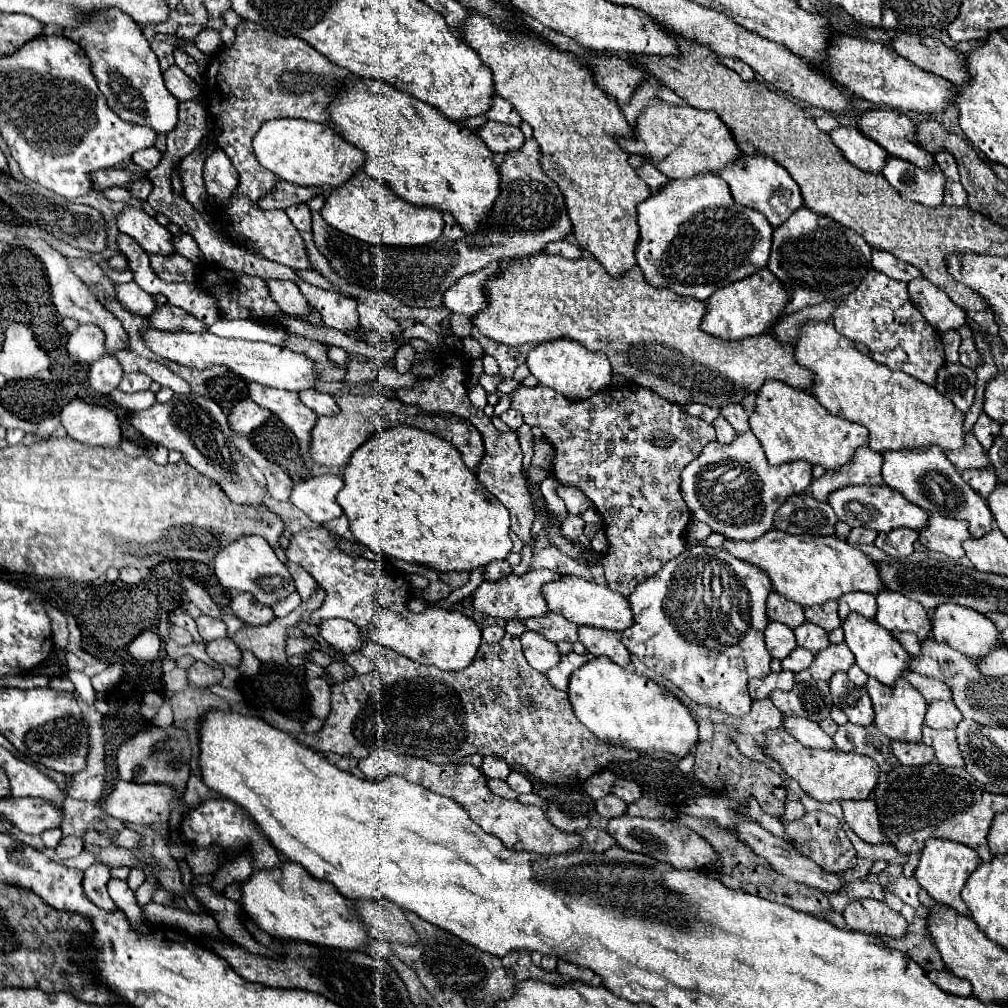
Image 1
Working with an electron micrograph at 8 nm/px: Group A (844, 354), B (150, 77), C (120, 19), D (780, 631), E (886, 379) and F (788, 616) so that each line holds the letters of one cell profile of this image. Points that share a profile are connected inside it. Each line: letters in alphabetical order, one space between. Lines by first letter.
A E
B C
D
F

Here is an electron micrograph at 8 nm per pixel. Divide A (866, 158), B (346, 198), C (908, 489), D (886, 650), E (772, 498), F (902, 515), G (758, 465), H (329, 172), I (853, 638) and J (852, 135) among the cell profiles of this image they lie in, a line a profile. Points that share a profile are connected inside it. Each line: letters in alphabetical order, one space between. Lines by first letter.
A J
B
C
D I
E G
F
H

